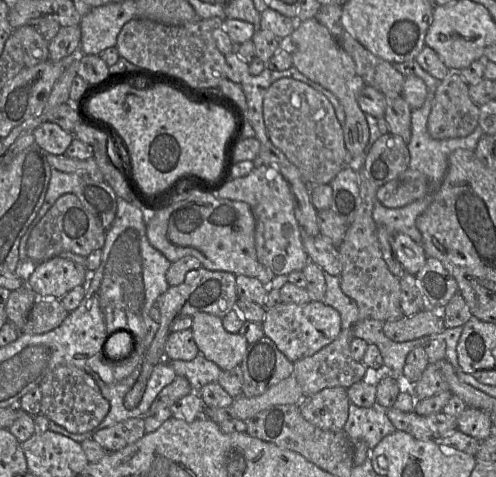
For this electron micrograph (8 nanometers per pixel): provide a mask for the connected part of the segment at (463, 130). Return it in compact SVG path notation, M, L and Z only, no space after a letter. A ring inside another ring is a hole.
M459 71L449 73L433 91L427 130L435 139L470 135L479 124L479 106L469 96L469 84Z

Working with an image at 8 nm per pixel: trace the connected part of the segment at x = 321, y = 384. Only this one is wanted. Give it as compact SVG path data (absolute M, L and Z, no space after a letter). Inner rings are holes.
M344 329L341 331L336 340L329 345L323 347L314 355L297 360L293 363L293 375L295 376L298 384L300 385L304 396L316 394L326 388L342 387L348 389L350 386L357 382L371 378L372 373L367 369L367 367L362 362L355 361L351 355L350 345L353 338L354 336L352 331L350 329Z

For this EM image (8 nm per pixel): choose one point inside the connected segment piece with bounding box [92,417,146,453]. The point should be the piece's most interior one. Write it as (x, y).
(112, 438)

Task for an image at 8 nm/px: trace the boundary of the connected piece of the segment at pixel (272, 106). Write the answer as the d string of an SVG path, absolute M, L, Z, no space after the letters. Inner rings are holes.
M283 77L267 88L263 120L271 143L299 169L309 186L328 184L342 169L355 163L345 146L343 127L330 101L301 81Z

